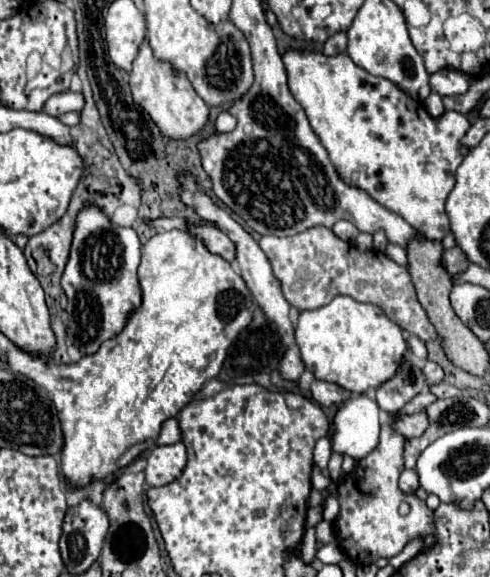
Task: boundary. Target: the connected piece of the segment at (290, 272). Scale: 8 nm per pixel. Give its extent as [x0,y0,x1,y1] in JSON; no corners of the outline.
[259,227,437,341]

